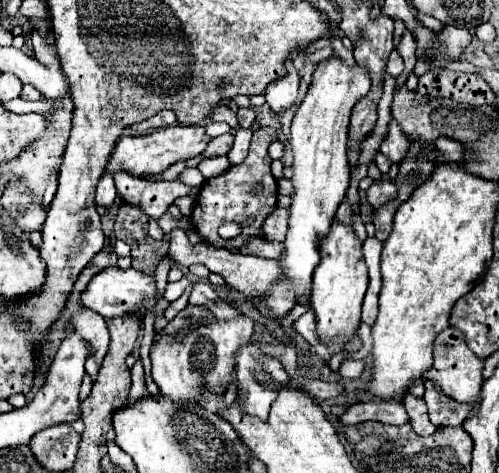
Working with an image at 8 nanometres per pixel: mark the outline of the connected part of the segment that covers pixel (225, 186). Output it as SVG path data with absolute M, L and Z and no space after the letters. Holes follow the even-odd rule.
M259 128L257 132L253 132L253 140L251 140L251 148L249 148L249 156L243 164L239 166L231 166L227 172L223 172L221 176L209 178L203 182L193 212L191 212L191 224L195 228L197 234L203 236L203 242L215 246L215 248L225 248L229 252L239 252L245 244L249 244L251 238L265 238L261 234L261 226L265 222L265 218L277 208L277 180L271 174L271 156L267 152L267 148L271 146L271 142L277 140L277 130L275 128ZM255 184L263 184L261 192L253 192ZM225 222L237 222L241 224L243 232L233 238L233 240L223 240L217 234L217 228Z

